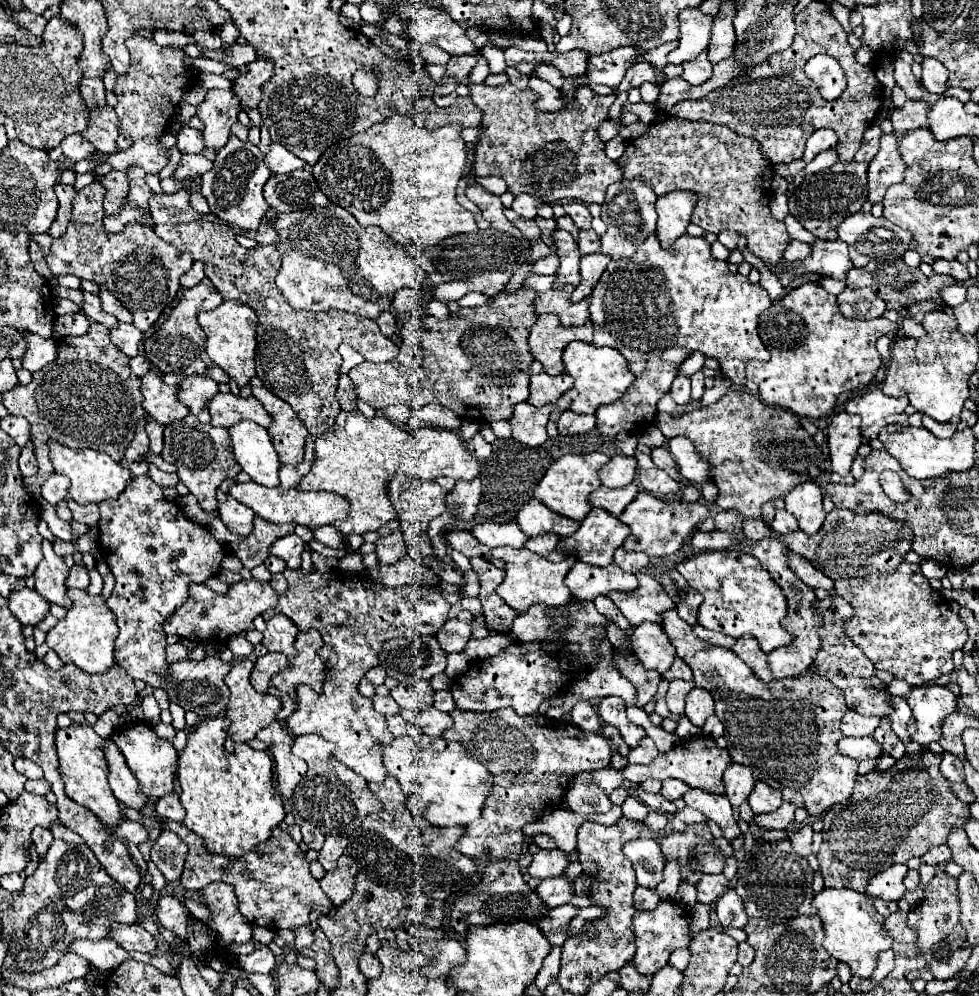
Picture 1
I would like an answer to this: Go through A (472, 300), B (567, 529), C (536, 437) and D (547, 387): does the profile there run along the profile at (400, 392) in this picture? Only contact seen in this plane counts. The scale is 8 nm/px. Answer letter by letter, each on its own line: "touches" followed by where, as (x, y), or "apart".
A: touches (476, 306)
B: apart
C: touches (513, 408)
D: touches (528, 381)

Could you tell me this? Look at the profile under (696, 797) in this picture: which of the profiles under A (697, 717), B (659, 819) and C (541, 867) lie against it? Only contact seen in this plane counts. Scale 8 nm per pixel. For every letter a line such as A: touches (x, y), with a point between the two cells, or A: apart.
A: apart
B: apart
C: apart

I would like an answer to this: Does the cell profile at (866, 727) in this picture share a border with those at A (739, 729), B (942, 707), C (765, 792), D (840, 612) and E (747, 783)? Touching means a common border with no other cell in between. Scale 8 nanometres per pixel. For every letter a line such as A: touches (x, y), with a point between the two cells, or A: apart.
A: touches (840, 723)
B: apart
C: apart
D: touches (863, 714)
E: apart

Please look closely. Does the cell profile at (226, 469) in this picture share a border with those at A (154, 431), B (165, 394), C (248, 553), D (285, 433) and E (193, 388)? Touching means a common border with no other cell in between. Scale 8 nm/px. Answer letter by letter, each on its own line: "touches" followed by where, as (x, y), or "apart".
A: touches (163, 440)
B: touches (177, 419)
C: apart
D: apart
E: touches (199, 419)

